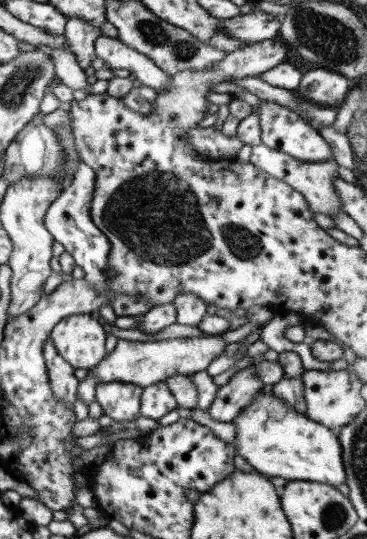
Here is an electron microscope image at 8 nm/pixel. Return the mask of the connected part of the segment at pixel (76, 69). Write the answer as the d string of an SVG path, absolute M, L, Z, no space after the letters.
M39 46L37 49L50 56L56 67L55 78L59 78L67 87L74 89L88 89L87 75L76 60L76 56L65 49L49 49Z

